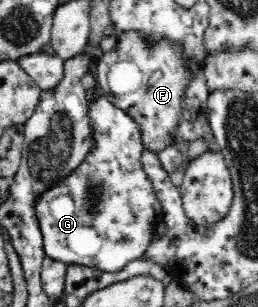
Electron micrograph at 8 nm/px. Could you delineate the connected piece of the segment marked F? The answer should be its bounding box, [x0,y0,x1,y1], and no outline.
[96,29,195,153]

